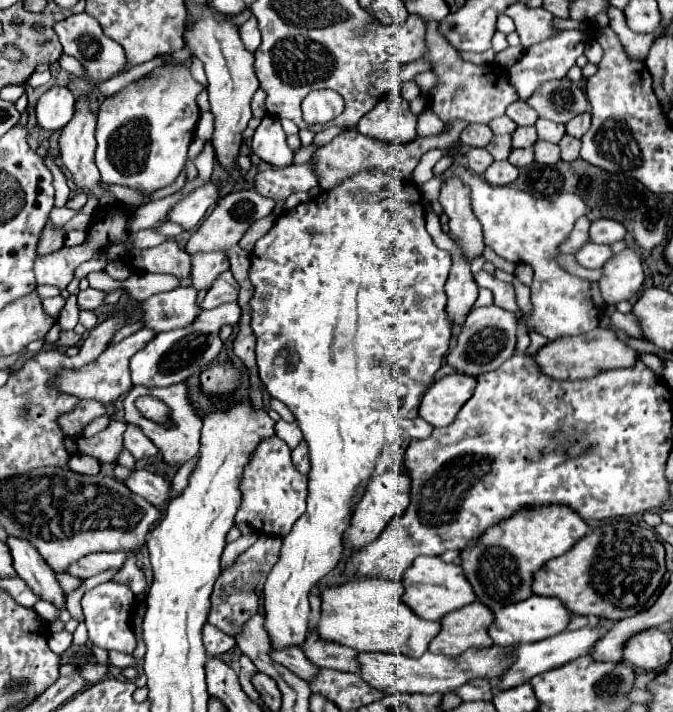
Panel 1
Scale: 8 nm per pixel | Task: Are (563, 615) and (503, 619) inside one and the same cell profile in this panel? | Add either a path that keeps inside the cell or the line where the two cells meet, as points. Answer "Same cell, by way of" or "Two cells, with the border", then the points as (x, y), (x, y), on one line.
Same cell, by way of (504, 614)

